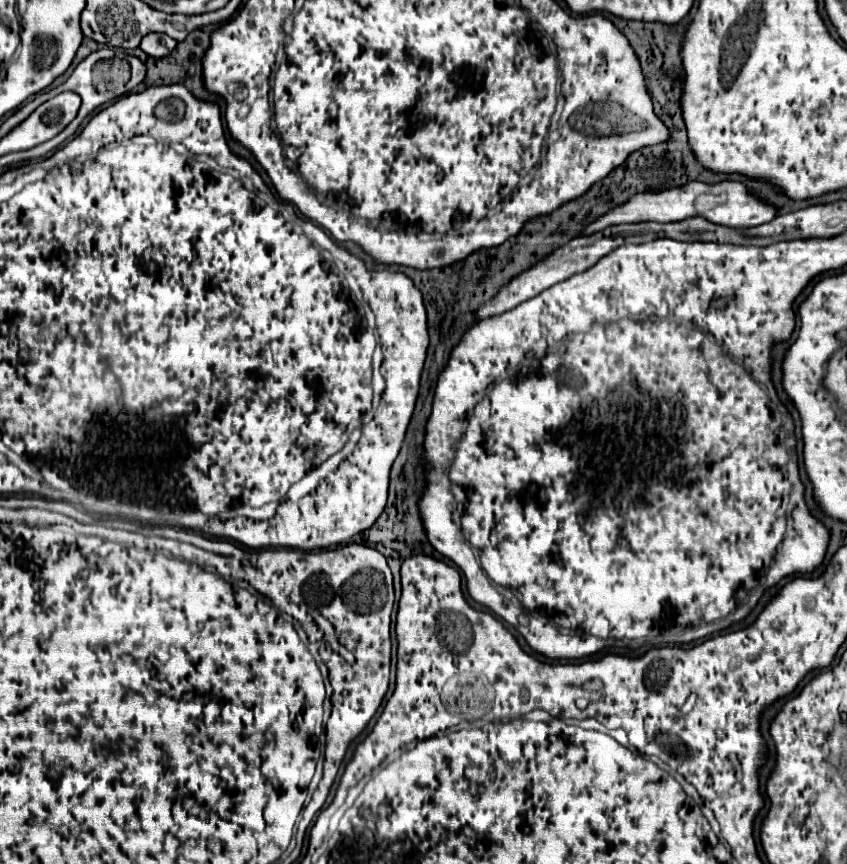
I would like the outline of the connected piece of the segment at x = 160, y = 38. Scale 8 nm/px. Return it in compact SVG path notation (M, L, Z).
M148 34L142 38L142 44L140 48L148 54L148 56L154 56L154 58L162 58L162 56L168 56L168 52L172 52L172 48L176 48L176 40L170 38L168 34Z

